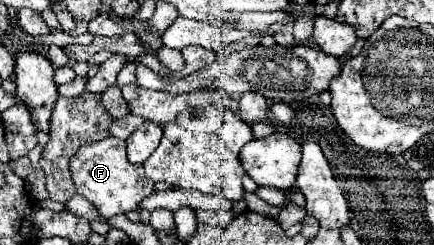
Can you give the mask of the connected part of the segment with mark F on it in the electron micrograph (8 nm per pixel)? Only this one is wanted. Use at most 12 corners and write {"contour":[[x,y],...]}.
{"contour":[[125,140],[83,144],[71,158],[75,192],[101,218],[137,210],[155,192]]}

